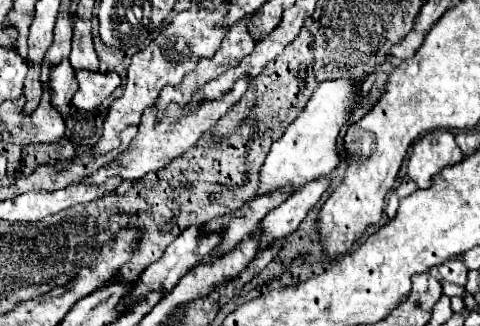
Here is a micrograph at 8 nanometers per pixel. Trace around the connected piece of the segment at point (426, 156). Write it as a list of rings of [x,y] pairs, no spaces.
[[[432,130],[424,134],[412,148],[408,160],[408,178],[412,178],[418,188],[430,188],[432,176],[442,168],[462,162],[464,154],[460,152],[454,134],[448,130]]]

